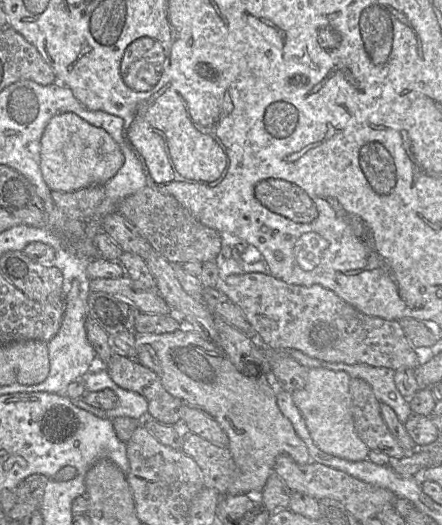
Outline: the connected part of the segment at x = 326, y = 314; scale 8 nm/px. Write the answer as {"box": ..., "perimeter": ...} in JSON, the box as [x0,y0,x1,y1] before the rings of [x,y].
{"box":[217,273,420,369],"perimeter":[[[243,273],[218,280],[217,287],[239,306],[253,328],[253,340],[273,350],[296,349],[326,362],[368,364],[416,369],[420,364],[415,348],[398,320],[362,313],[335,292],[319,284],[288,284],[270,273]]]}

